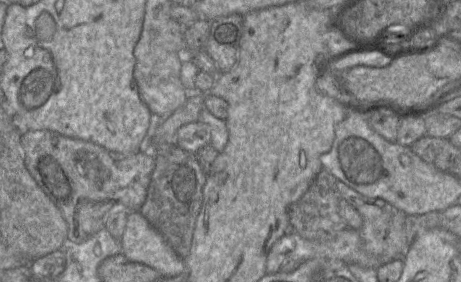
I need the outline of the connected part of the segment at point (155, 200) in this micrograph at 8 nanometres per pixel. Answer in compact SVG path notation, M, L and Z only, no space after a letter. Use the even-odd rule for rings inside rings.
M177 145L154 156L155 169L151 175L146 200L139 212L184 260L190 253L196 220L202 208L207 174L202 170L195 154Z

